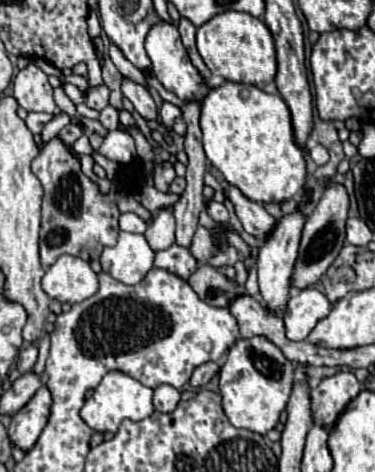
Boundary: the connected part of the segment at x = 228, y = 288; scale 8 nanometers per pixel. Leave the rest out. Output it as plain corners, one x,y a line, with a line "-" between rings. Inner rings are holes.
200,265
188,279
190,287
198,293
202,301
214,307
228,307
228,303
242,295
244,289
238,287
234,281
228,281
218,269
210,265

